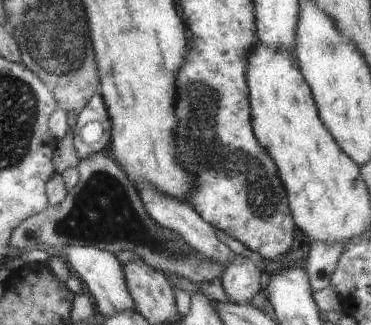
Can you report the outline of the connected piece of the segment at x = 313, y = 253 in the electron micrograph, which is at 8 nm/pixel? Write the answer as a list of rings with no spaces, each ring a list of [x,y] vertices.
[[[309,243],[310,251],[306,261],[306,275],[313,292],[331,285],[331,277],[338,265],[345,245],[334,243]]]

